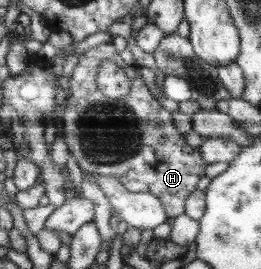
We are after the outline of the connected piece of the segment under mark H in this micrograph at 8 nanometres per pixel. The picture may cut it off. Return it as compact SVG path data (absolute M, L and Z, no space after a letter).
M111 42L86 50L79 60L68 78L62 122L64 142L80 169L116 177L130 192L150 191L159 199L169 217L184 214L188 196L205 176L207 164L199 147L186 143L184 135L176 129L171 113L160 105L152 92L146 92L145 84L136 86L138 92L132 86L132 90L118 99L110 99L98 89L96 74L103 61L118 64L124 73L131 76L137 72L137 67L122 64L122 58Z

